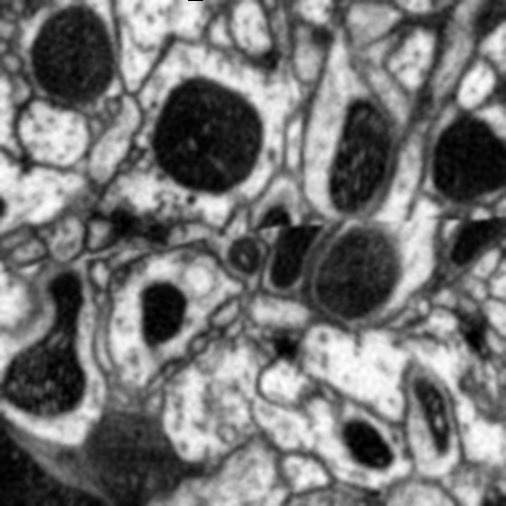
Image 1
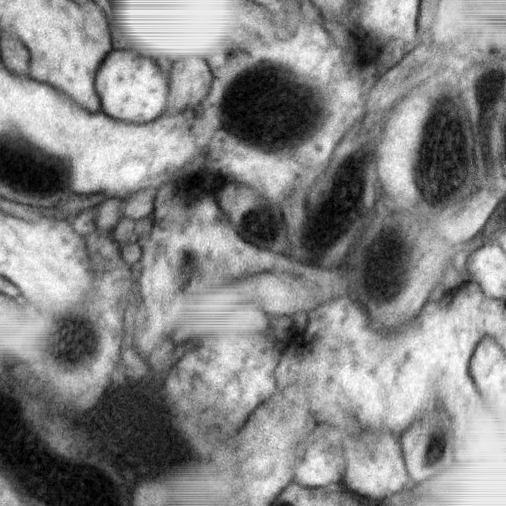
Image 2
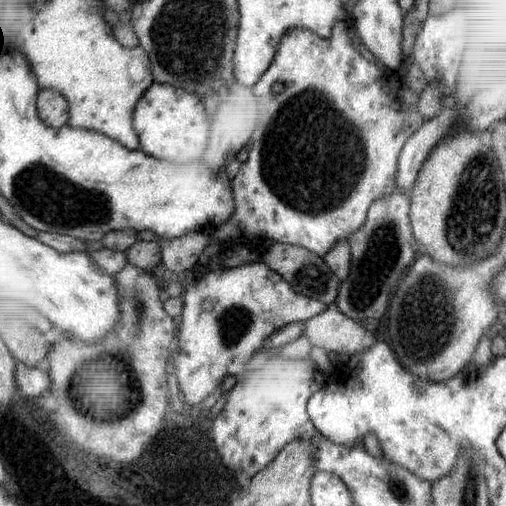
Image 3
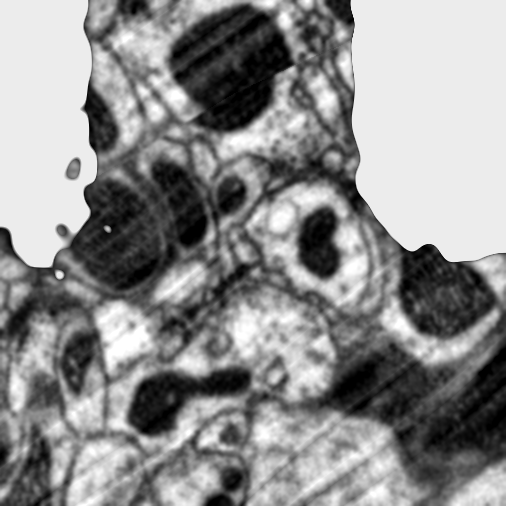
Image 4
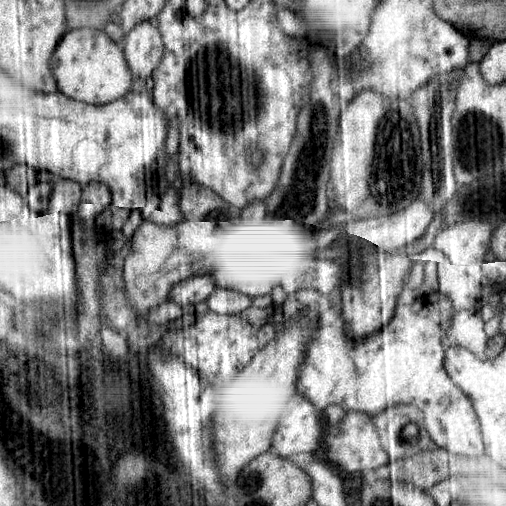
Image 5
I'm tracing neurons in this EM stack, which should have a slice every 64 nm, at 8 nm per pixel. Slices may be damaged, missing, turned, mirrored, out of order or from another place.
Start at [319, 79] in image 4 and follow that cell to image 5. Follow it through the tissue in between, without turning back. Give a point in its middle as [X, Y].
[143, 46]

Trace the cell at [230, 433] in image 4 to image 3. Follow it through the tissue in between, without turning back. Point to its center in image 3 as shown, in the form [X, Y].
[329, 496]

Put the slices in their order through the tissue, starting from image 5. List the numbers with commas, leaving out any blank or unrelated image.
5, 2, 3, 1, 4

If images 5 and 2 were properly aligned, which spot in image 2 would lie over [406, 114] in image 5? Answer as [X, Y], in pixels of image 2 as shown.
[455, 116]

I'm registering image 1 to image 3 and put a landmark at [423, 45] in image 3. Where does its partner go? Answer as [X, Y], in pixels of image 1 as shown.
[286, 23]

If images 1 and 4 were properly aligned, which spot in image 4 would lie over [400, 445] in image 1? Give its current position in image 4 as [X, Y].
[116, 407]

